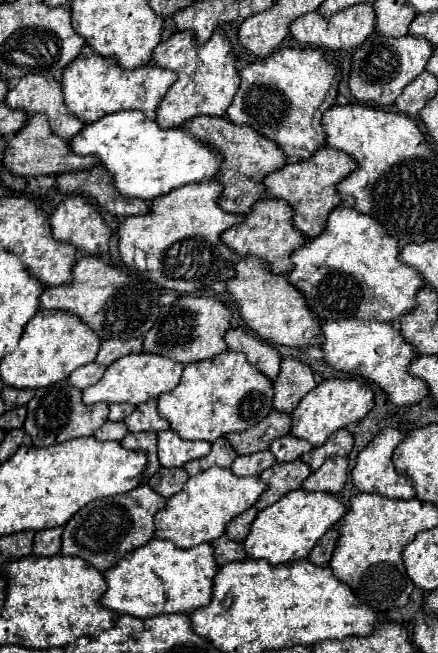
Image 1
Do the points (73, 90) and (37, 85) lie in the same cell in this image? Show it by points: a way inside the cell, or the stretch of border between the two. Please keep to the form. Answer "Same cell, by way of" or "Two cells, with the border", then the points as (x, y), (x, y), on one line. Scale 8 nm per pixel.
Two cells, with the border (60, 79), (59, 83), (61, 84), (63, 99), (67, 111), (71, 115), (77, 116), (82, 122), (84, 122), (84, 124)

